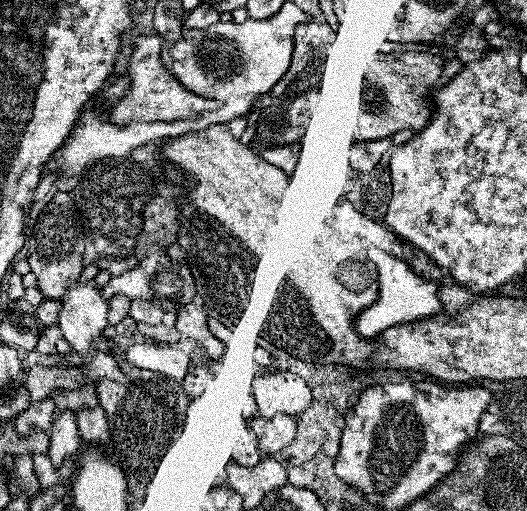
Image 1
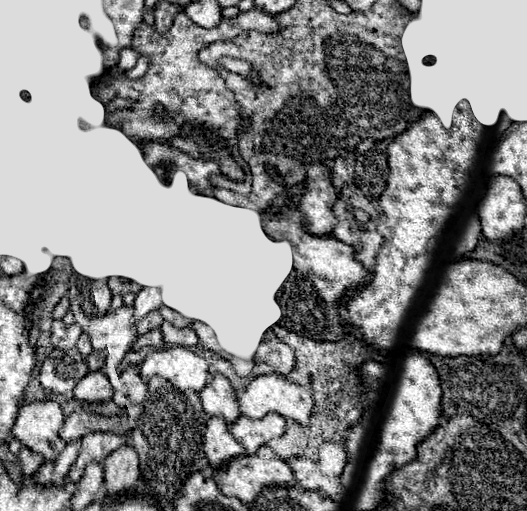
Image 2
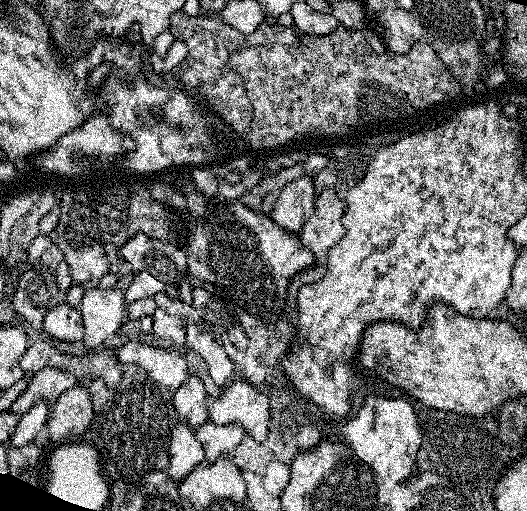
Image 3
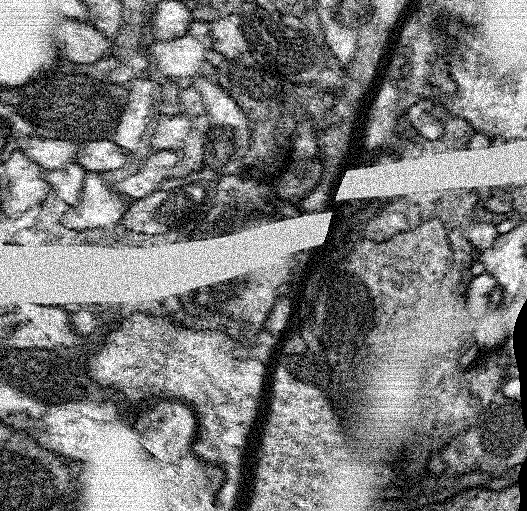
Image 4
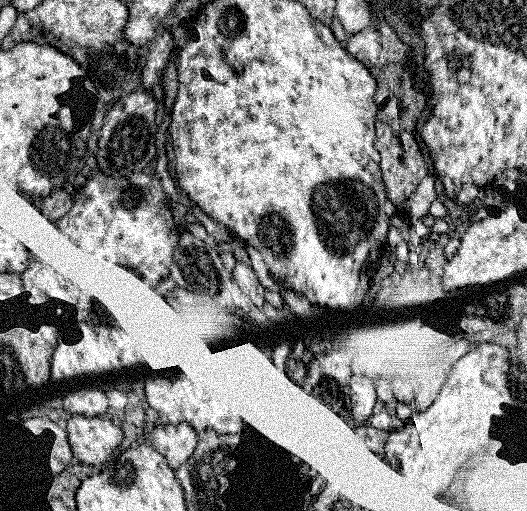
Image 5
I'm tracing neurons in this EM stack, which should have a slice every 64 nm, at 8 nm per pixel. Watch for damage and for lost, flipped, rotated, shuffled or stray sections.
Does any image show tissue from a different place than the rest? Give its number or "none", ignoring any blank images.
5

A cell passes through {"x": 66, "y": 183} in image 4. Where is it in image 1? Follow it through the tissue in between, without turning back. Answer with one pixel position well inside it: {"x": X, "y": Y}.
{"x": 272, "y": 437}

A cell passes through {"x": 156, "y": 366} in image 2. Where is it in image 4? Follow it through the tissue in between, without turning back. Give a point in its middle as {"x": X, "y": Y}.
{"x": 132, "y": 121}

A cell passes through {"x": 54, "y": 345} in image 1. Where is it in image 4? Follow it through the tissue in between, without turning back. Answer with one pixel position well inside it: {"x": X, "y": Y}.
{"x": 170, "y": 18}

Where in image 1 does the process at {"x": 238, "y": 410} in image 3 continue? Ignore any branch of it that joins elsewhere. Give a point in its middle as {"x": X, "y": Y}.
{"x": 285, "y": 394}

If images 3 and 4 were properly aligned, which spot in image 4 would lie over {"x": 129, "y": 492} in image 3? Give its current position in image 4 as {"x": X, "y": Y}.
{"x": 13, "y": 106}

